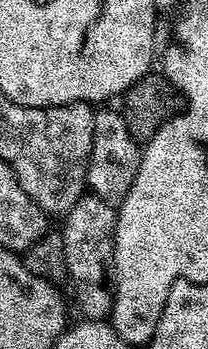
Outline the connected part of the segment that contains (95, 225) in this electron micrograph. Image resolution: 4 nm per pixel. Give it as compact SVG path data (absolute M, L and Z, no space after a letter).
M86 194L66 212L59 231L63 238L67 280L77 291L81 316L87 320L105 320L113 311L115 277L113 275L113 239L117 233L117 208L110 201Z

